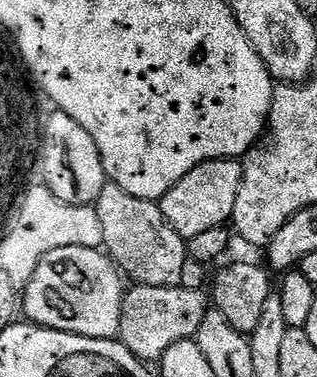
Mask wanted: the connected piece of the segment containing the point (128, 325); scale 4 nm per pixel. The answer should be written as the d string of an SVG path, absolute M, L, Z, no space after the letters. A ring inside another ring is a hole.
M134 284L131 289L131 292L129 289L122 298L117 339L126 345L126 349L137 360L161 361L163 354L170 346L176 346L176 342L197 337L208 311L208 296L205 291L197 292L181 286L165 288L147 284Z

